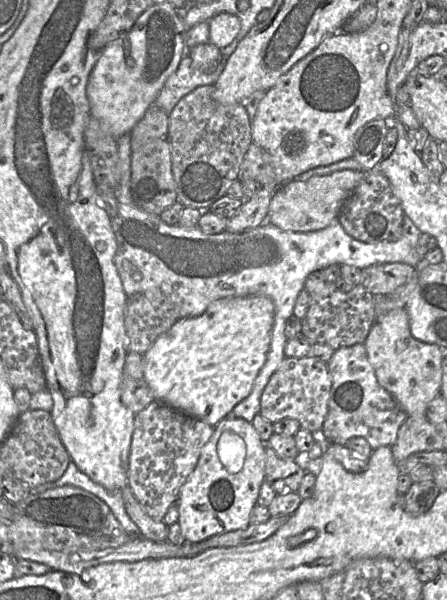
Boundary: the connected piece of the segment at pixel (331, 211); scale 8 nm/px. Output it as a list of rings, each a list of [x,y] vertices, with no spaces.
[[[341,170],[314,176],[307,181],[292,180],[280,186],[272,198],[268,222],[284,231],[311,232],[324,229],[338,219],[344,202],[364,176],[365,172],[362,171]]]

